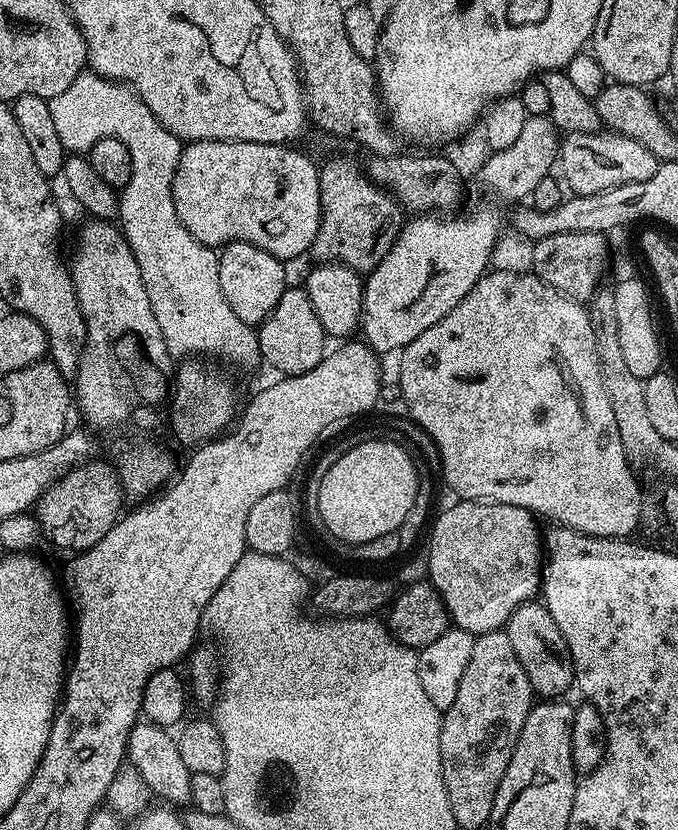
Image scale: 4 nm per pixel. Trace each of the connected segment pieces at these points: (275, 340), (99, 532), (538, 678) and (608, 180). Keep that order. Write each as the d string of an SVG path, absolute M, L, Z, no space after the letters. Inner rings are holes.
M285 287L282 298L278 298L278 306L259 325L260 354L263 363L277 368L284 376L301 376L314 366L323 362L326 355L326 337L322 322L318 322L318 314L314 314L314 306L310 306L310 298L303 287Z
M97 458L81 462L55 480L36 500L34 515L37 525L52 535L60 548L87 550L92 548L116 525L122 515L120 507L126 503L118 477L111 463L103 464Z
M529 602L520 606L508 619L506 631L510 646L514 646L514 654L518 654L518 662L522 662L522 670L526 670L526 678L530 678L530 686L537 697L560 698L568 687L573 687L574 673L566 638L562 638L558 622L554 622L543 603Z
M567 133L558 144L558 168L564 171L562 180L575 195L598 194L602 190L616 188L630 182L646 182L656 173L658 161L646 146L629 136L619 134ZM572 187L572 188L571 188Z

